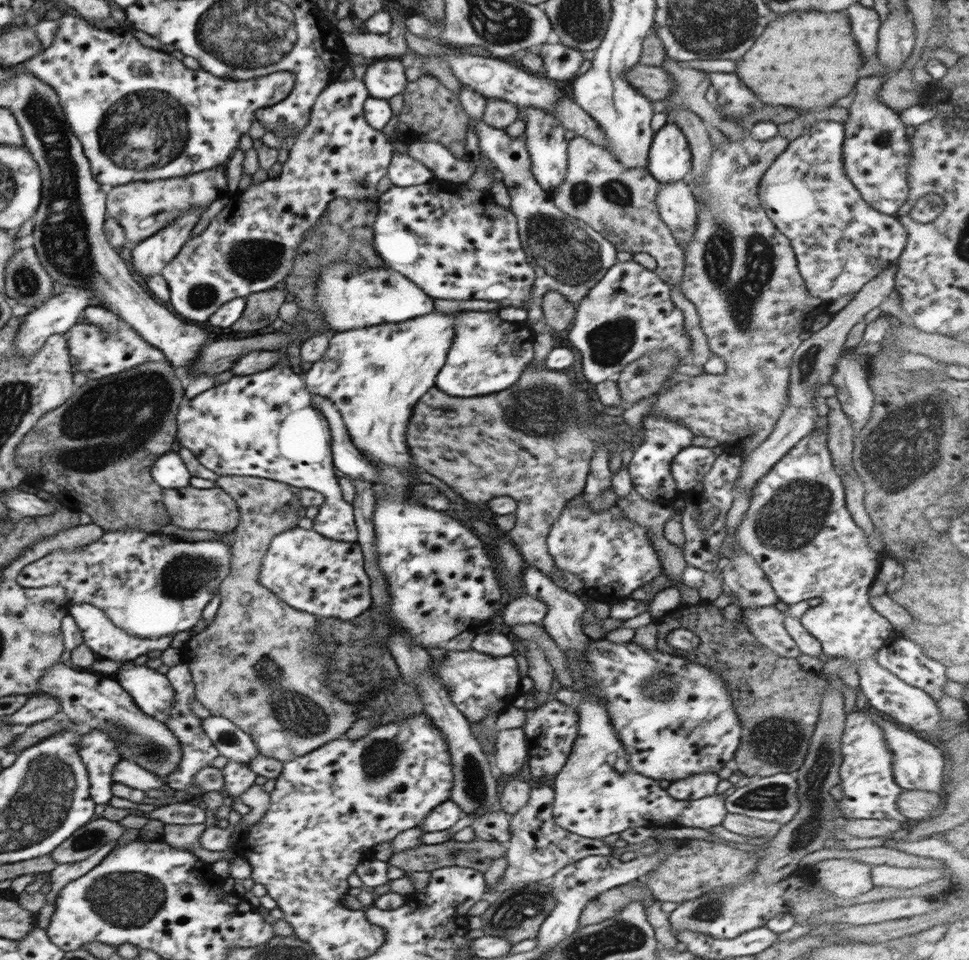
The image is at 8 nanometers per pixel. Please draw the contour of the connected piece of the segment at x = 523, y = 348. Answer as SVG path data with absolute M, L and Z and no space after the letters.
M465 311L455 316L455 333L447 359L435 376L435 387L455 397L491 395L506 390L514 384L527 364L533 360L536 333L527 321L508 322L499 317L498 311Z

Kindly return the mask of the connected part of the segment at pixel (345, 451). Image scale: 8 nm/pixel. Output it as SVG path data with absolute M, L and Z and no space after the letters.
M311 393L311 397L314 408L328 420L332 433L332 457L338 473L350 479L378 484L380 472L354 447L335 404L327 396Z

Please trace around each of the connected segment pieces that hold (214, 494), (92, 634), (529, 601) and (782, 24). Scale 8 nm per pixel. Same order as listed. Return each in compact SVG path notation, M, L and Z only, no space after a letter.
M188 486L180 489L164 489L163 505L166 507L171 524L186 530L212 530L212 532L230 533L236 528L240 518L236 501L219 487L198 490Z
M69 602L66 611L67 614L74 618L76 624L80 627L84 643L98 655L99 659L106 658L113 661L133 661L139 656L152 652L152 650L163 651L170 647L170 642L172 642L171 636L152 640L128 634L127 632L124 632L124 629L118 628L110 620L110 617L104 610L99 609L96 605L90 603L78 604Z
M526 594L504 606L499 619L507 629L514 626L533 626L542 623L548 609L545 602Z
M790 12L777 15L756 38L754 46L737 61L736 76L766 104L792 108L834 105L856 87L865 58L856 44L850 20L840 12Z

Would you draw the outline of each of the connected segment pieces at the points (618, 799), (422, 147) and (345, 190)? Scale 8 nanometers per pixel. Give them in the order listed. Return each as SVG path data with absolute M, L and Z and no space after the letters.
M588 687L574 692L579 714L578 734L567 763L552 780L555 790L553 815L558 826L584 838L603 839L636 827L709 829L721 824L728 814L724 797L714 794L696 800L678 800L662 789L658 780L633 773L629 754L600 698L596 698Z
M415 141L407 146L407 154L433 172L434 177L466 183L476 170L477 162L457 159L443 144L436 141Z
M354 76L352 80L341 82L335 78L315 100L307 126L295 133L294 145L283 163L283 171L277 177L252 182L243 191L229 194L230 200L222 212L212 218L203 232L184 243L180 252L161 272L170 291L168 304L172 304L171 308L178 315L188 322L204 322L229 300L272 289L291 273L299 244L303 242L307 230L324 217L329 202L336 198L362 201L379 197L377 186L387 174L394 142L383 131L372 128L365 119L363 104L368 97L363 80Z

